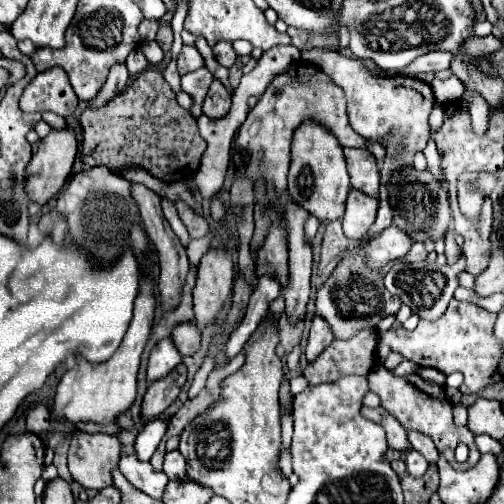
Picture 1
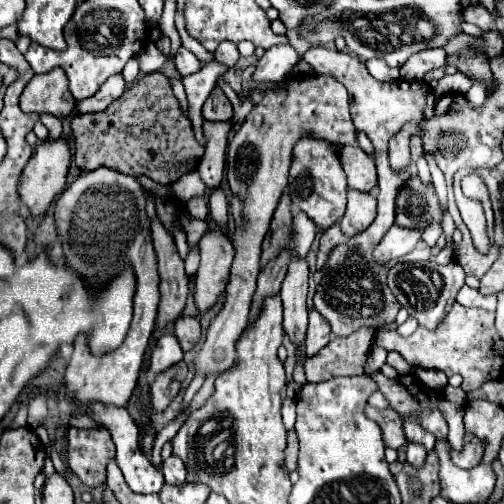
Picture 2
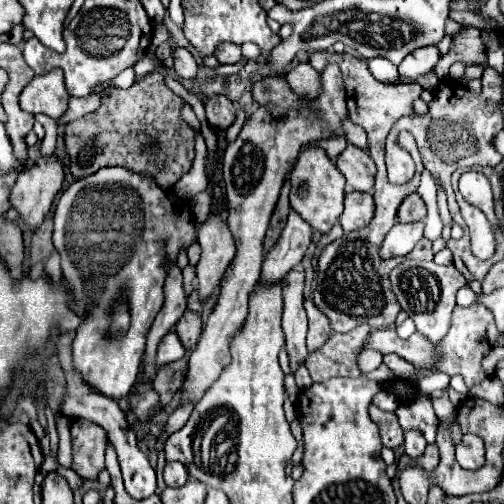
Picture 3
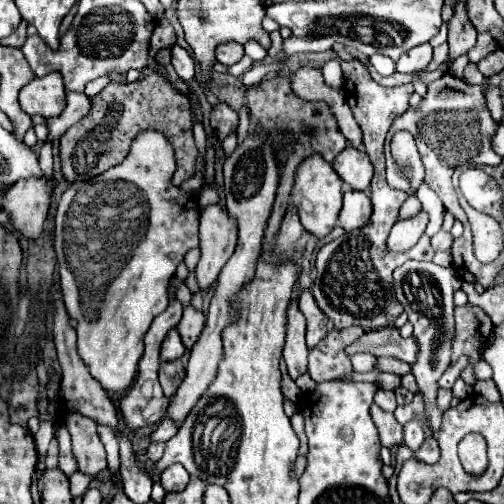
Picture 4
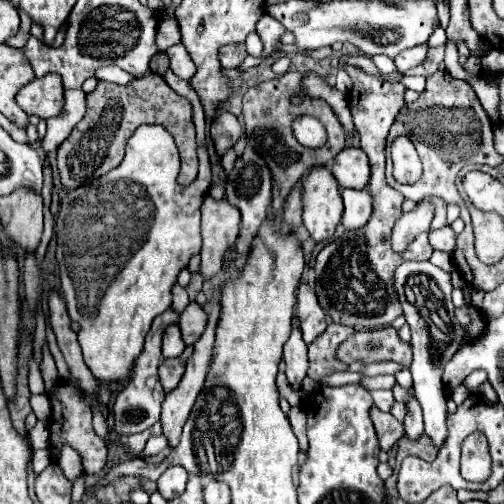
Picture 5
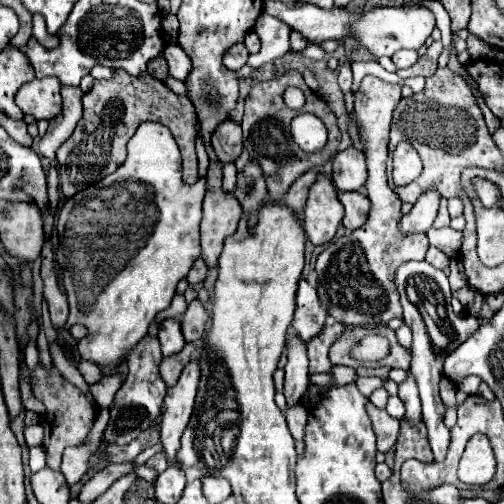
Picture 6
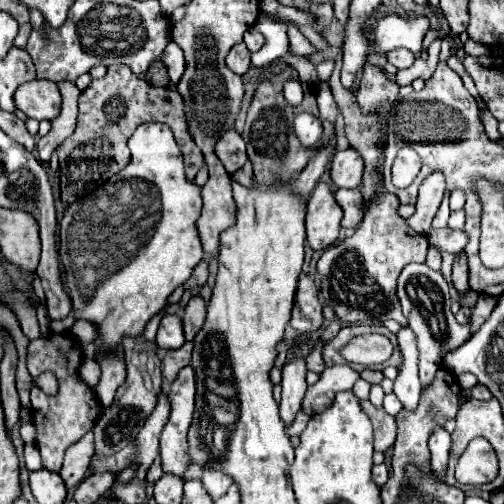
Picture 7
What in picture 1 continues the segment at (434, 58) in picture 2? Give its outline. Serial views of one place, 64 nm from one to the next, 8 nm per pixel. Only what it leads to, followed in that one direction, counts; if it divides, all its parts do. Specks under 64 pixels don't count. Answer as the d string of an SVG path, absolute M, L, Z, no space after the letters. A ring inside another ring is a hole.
M428 52L428 54L418 56L400 74L416 78L420 72L442 72L442 70L450 68L450 60L452 60L450 52Z

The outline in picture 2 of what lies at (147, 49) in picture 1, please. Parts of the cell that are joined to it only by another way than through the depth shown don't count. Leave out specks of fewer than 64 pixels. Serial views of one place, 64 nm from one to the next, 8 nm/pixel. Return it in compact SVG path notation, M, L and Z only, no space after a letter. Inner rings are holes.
M150 42L140 52L138 60L140 60L140 76L144 76L144 74L150 74L150 72L158 72L162 68L162 64L166 62L166 56L156 48L154 42Z

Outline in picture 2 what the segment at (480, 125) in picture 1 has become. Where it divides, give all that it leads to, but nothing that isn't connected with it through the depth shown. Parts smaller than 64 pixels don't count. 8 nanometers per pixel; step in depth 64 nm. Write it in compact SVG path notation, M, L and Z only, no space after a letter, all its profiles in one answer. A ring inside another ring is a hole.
M476 80L472 84L472 88L470 88L470 92L466 94L466 98L472 100L472 104L484 104L484 100L486 100L486 88L482 86L482 82Z

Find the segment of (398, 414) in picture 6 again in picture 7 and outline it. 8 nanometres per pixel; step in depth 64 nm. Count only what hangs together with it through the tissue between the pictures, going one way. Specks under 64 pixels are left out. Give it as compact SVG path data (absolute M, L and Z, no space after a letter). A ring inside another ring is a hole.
M386 394L384 396L384 410L390 414L390 416L396 416L400 410L402 410L402 404L400 404L400 400L396 398L396 394Z

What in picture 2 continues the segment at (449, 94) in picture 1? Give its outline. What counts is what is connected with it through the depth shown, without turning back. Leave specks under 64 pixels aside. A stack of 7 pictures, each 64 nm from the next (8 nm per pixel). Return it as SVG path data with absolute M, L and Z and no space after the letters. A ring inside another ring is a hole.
M456 72L454 76L444 76L442 80L438 80L438 86L434 90L436 96L442 96L444 92L460 92L460 94L466 94L468 88L472 86L472 78L466 76L464 72Z

